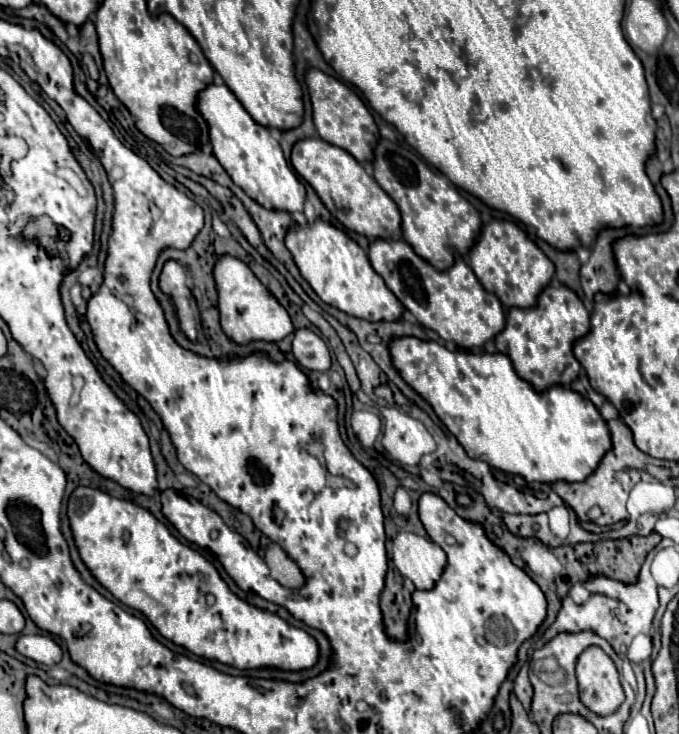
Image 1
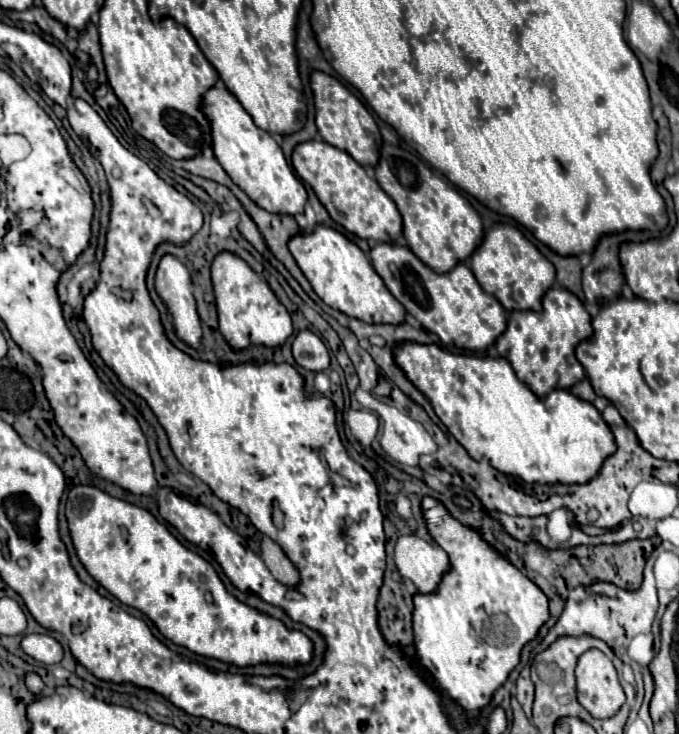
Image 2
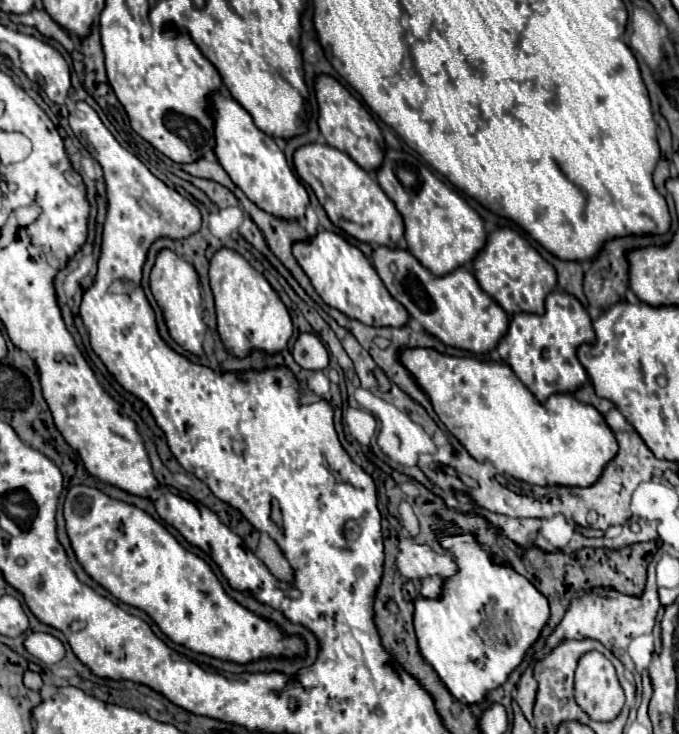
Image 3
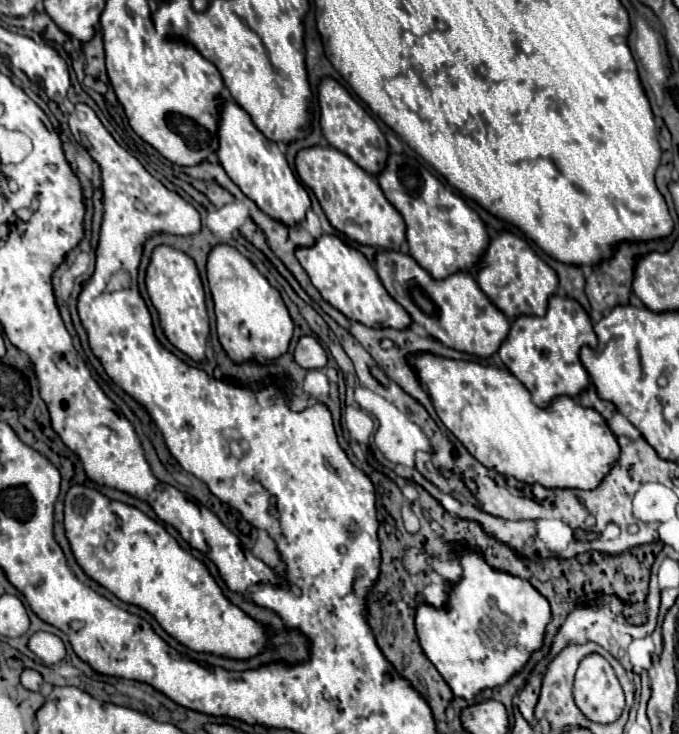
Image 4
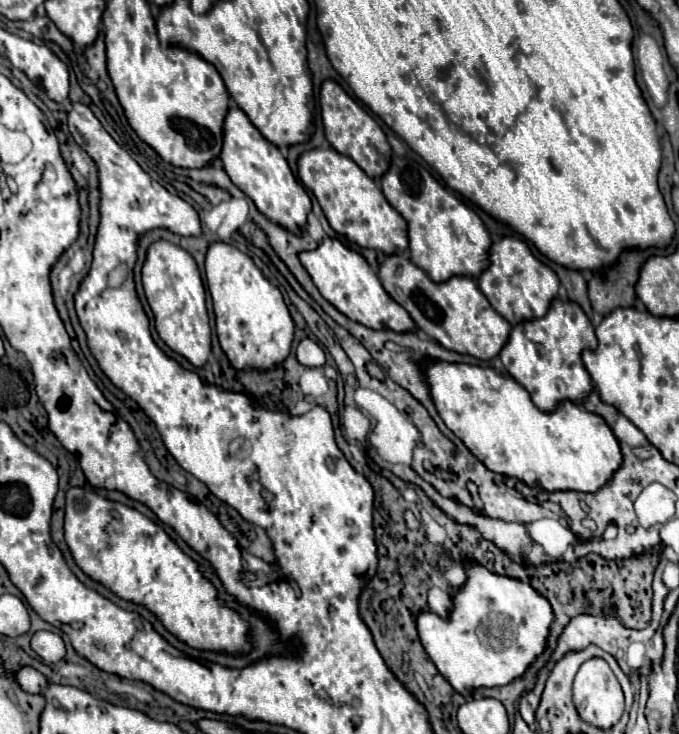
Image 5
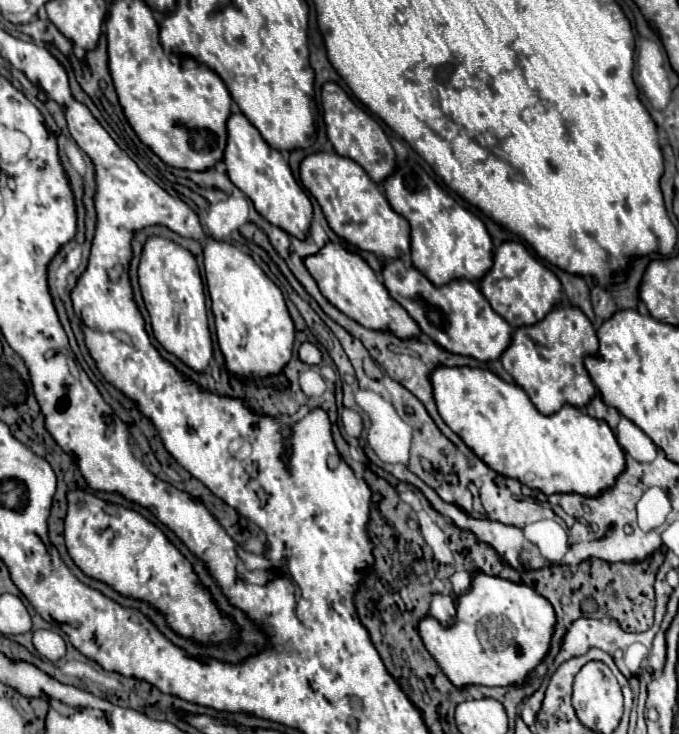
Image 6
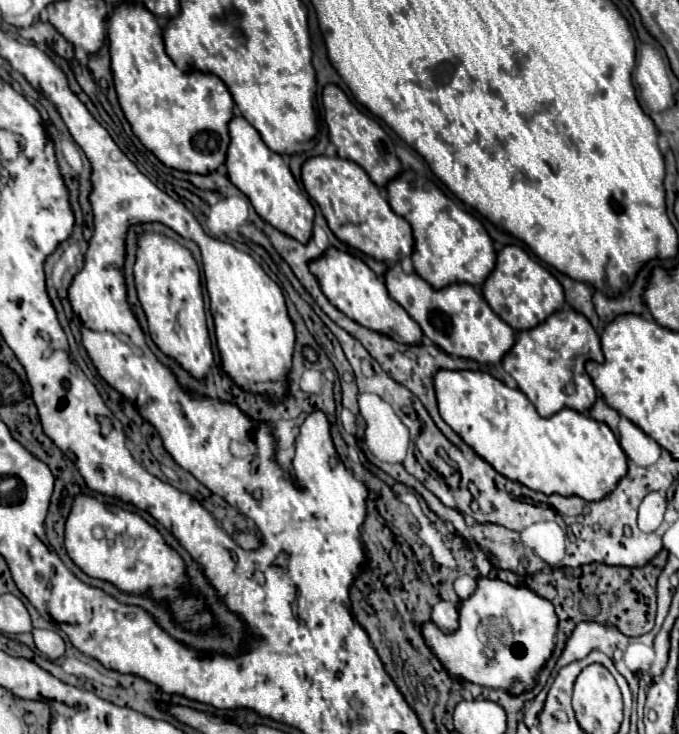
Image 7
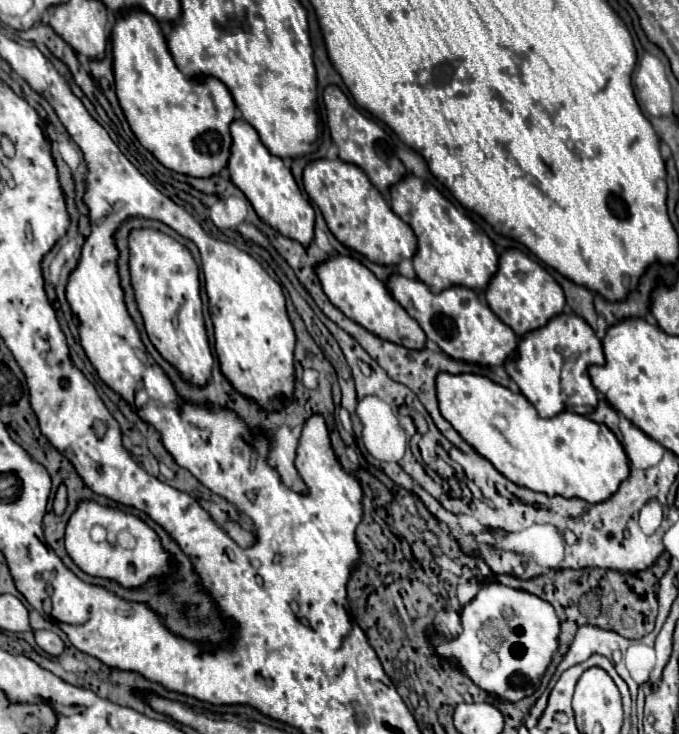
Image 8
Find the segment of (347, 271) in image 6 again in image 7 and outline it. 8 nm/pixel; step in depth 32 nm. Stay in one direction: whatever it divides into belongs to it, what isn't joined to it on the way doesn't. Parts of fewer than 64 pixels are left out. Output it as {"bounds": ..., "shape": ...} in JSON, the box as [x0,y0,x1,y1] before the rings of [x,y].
{"bounds":[308,246,422,344],"shape":[[[330,246],[328,250],[324,250],[322,256],[310,260],[308,266],[310,272],[316,276],[324,296],[348,318],[352,318],[354,322],[362,324],[368,330],[386,334],[402,344],[420,344],[422,340],[420,326],[408,316],[408,312],[396,300],[390,298],[384,282],[360,258]]]}

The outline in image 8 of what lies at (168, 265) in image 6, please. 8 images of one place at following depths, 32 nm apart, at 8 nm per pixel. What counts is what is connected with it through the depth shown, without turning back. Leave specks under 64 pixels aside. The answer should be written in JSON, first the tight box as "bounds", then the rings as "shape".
{"bounds":[130,230,214,386],"shape":[[[134,230],[130,234],[130,252],[132,286],[152,344],[184,374],[184,378],[204,386],[214,358],[204,326],[198,266],[190,250],[162,232]]]}

